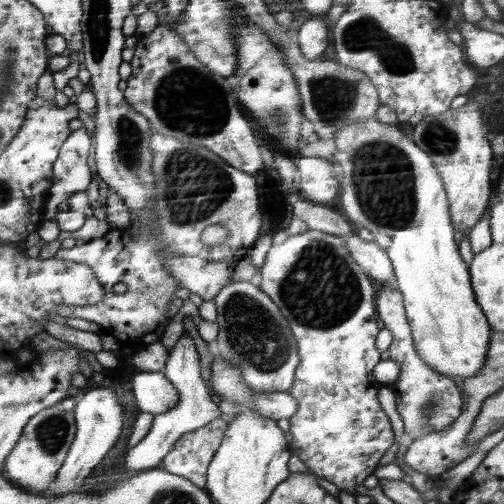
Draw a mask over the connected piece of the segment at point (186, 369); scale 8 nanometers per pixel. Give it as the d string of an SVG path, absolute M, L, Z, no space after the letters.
M183 331L182 336L180 336L175 346L171 348L162 371L166 378L170 379L170 382L177 388L181 400L178 401L178 405L173 409L155 414L148 434L144 435L144 438L136 446L128 450L125 456L128 477L146 469L153 469L160 466L162 459L170 452L172 445L176 444L176 440L182 434L207 425L222 414L218 408L218 404L214 403L210 398L207 382L204 381L200 374L198 350L196 350L194 339L188 332Z

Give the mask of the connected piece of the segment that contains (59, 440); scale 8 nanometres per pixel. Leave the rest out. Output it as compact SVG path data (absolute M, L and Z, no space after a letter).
M61 404L41 410L25 426L17 445L10 451L4 466L3 474L12 484L22 488L45 491L60 472L65 458L69 454L70 444L74 440L76 424L74 412L66 411Z

